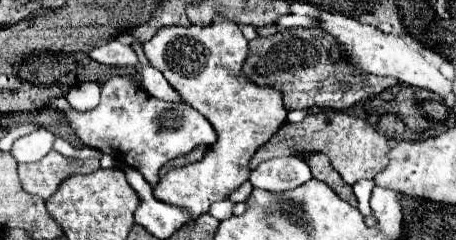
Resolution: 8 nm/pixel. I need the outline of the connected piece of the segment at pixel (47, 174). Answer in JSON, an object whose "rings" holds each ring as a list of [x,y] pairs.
{"rings":[[[57,151],[47,153],[41,161],[19,165],[19,179],[27,193],[49,199],[57,187],[71,175],[87,175],[99,169],[99,159],[69,163]]]}

